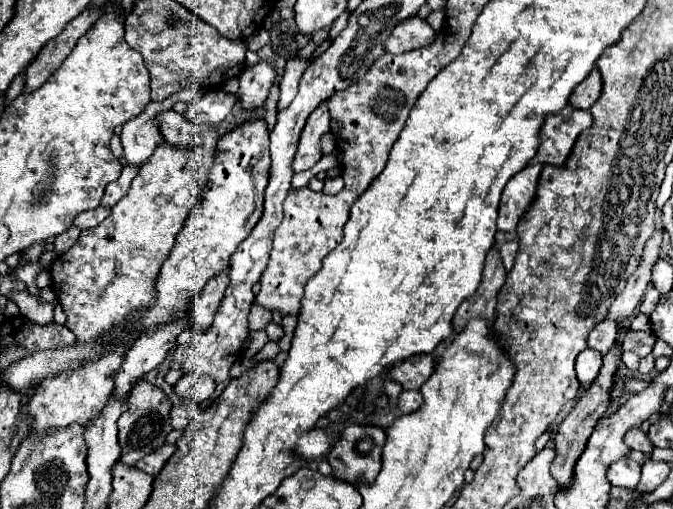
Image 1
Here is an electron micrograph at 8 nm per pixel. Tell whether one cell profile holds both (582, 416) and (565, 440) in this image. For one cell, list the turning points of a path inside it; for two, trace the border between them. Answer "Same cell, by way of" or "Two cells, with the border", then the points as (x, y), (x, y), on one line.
Same cell, by way of (570, 428)

